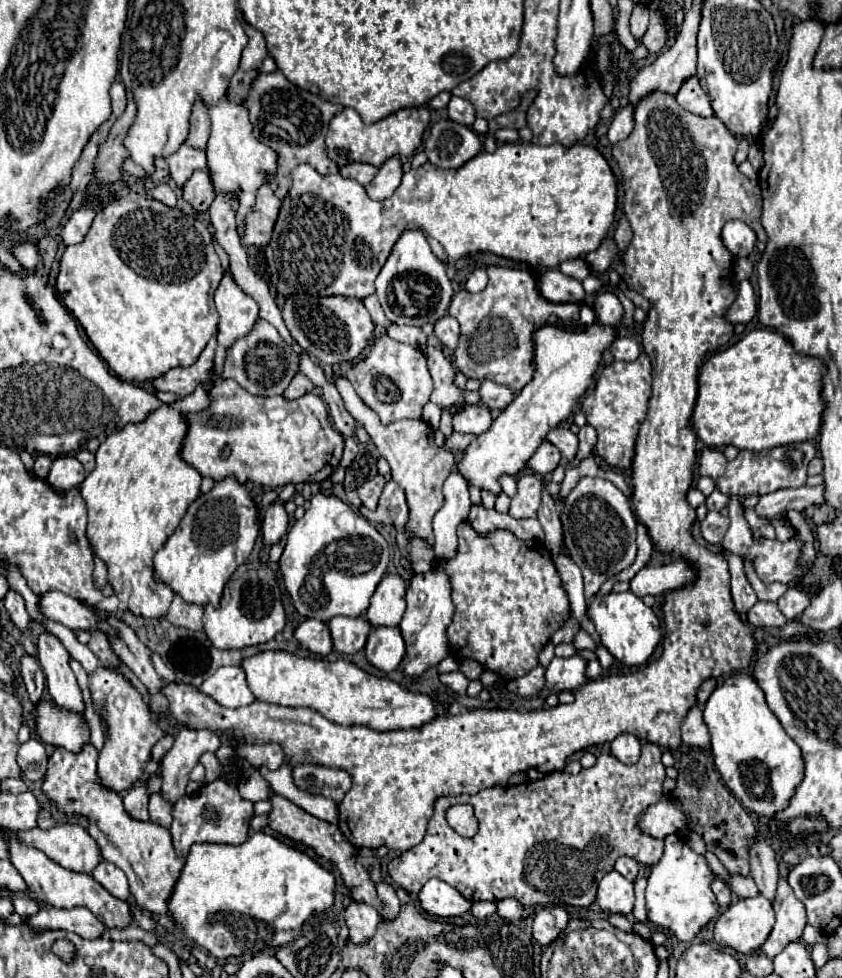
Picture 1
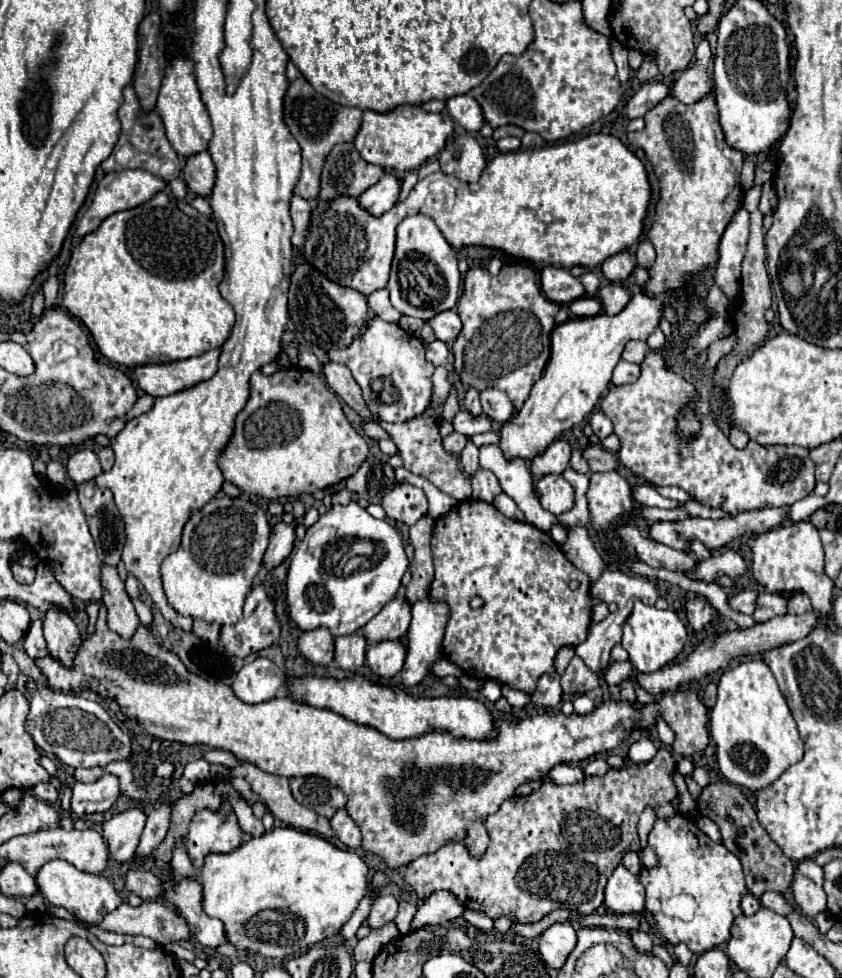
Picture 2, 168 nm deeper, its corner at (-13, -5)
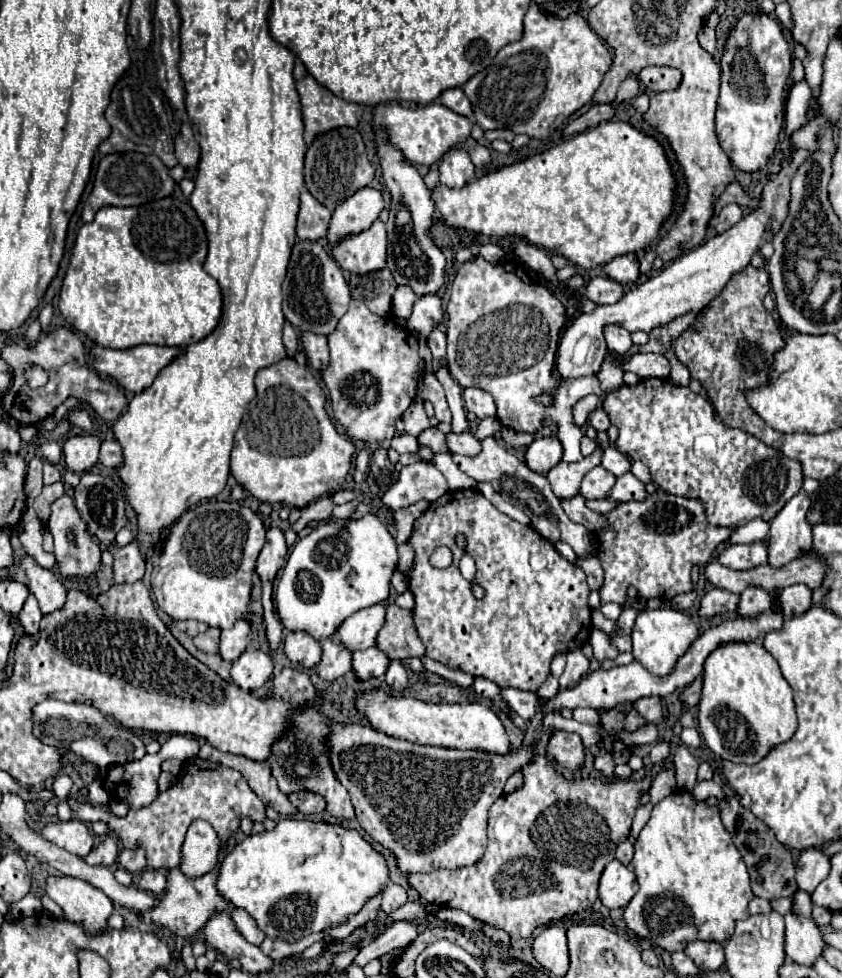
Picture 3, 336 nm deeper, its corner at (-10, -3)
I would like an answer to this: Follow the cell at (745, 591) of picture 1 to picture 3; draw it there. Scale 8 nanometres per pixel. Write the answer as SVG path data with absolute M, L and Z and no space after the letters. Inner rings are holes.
M713 588L701 598L697 614L701 618L713 618L715 614L721 614L721 612L727 612L727 610L735 610L737 608L737 600L739 600L737 594L731 594L731 592L721 590L721 588Z

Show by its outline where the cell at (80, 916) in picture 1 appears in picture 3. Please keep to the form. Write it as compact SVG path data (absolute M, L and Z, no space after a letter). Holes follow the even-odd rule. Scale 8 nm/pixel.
M173 868L167 876L167 887L165 894L161 896L159 906L149 910L149 912L145 912L145 914L139 914L139 916L145 922L167 926L171 932L175 932L177 936L187 940L187 938L195 936L197 930L201 926L205 926L205 922L209 918L213 918L213 914L223 912L223 910L229 908L229 900L221 898L221 894L217 894L215 882L217 882L217 872L215 870L211 870L209 874L199 876L199 878L187 878L185 874L181 874L179 868Z

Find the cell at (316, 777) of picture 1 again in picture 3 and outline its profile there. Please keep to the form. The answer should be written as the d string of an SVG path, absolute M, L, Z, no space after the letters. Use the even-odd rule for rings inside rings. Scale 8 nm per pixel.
M295 792L289 794L291 804L299 810L299 814L321 814L325 810L325 800L313 792Z

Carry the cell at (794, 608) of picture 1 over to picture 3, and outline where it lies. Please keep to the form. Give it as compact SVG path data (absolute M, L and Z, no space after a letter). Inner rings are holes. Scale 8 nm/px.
M793 584L781 590L779 604L785 618L793 618L811 608L811 590L805 584Z

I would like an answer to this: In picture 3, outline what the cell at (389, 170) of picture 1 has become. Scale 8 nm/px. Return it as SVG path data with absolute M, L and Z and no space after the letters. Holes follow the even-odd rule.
M361 188L333 212L327 240L329 244L349 238L349 234L359 234L367 230L383 210L383 194L377 188Z

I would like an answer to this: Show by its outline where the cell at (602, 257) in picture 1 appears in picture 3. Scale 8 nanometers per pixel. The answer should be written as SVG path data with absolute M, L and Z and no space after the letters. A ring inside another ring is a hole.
M635 254L617 256L603 268L605 268L605 274L619 284L631 284L631 282L637 282L639 278L639 260Z

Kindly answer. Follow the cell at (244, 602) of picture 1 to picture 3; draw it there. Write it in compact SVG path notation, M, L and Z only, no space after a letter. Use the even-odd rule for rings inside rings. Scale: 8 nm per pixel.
M237 620L231 630L221 630L221 658L235 662L251 642L251 628L247 620Z

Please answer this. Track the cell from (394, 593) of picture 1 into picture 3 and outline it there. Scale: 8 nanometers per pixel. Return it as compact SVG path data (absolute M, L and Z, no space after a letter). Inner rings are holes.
M377 604L377 606L369 606L365 610L359 610L357 614L349 616L339 628L337 634L333 638L339 638L339 642L355 652L355 650L363 650L375 644L377 632L381 630L385 622L385 606Z

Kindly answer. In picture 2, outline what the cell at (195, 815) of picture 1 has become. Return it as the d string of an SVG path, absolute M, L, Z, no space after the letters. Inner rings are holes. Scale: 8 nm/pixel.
M202 808L194 814L188 836L186 852L194 868L202 868L204 856L210 852L232 852L242 844L242 830L232 810L212 812Z

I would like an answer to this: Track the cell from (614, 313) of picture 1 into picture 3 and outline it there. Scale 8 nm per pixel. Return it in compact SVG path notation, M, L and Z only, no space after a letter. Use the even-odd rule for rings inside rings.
M595 276L589 280L585 294L587 294L587 298L591 298L597 304L613 304L613 302L621 300L623 286L607 276Z

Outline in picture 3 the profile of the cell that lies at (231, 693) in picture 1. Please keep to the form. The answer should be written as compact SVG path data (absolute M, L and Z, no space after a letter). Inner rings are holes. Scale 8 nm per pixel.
M247 648L231 668L233 682L243 690L261 688L273 674L273 660L263 650Z

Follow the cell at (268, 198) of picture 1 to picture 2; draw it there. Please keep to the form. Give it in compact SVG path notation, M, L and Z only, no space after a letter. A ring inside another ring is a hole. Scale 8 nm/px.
M292 196L290 200L290 216L294 224L294 234L292 234L292 246L300 248L306 238L306 230L310 226L310 210L312 204L300 196Z

